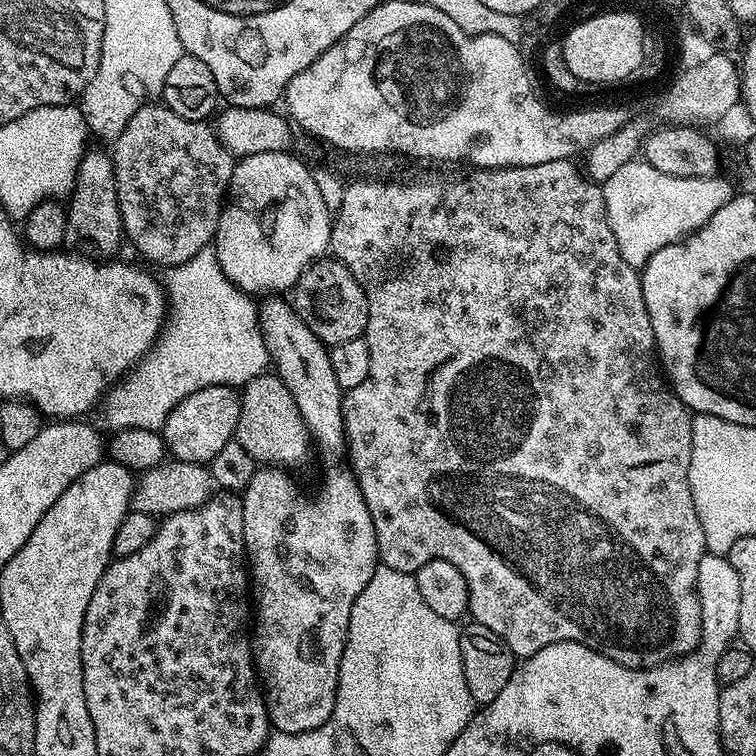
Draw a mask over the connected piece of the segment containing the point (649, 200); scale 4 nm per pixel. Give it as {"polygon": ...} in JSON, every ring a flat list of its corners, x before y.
{"polygon":[[643,162,627,164,622,166,622,170,610,174,610,178,602,184,608,221,610,230,614,230,618,250,622,258,626,258,628,265,637,270,643,269,644,263,658,250,678,243,691,232,699,230,714,214,718,214,718,210,722,210,722,206,726,206,726,202,730,202,734,195,734,189,720,179,716,176,674,178,674,174,661,174,659,170,654,170,654,166]]}

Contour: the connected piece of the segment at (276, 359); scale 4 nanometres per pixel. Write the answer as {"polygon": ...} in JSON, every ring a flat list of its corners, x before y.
{"polygon":[[265,299,258,311,271,367,290,394,294,394,294,402,298,402,298,410,302,410,302,418,314,441,315,451,320,451,321,458,328,464,340,464,343,460,345,463,346,441,342,418,344,392,338,386,338,378,334,378,334,366,330,366,330,348,315,336,306,322,300,320,287,299]]}

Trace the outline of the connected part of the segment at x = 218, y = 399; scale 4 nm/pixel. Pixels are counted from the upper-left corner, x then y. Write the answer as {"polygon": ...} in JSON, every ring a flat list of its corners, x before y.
{"polygon":[[208,386,174,406,162,429,164,445,177,460,207,465,227,443,234,440,240,422,241,393,236,388]]}

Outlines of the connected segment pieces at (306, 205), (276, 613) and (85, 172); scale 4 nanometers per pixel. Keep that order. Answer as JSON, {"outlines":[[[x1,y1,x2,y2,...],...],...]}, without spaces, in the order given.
{"outlines":[[[291,151,259,152,239,157,232,165,228,201,220,211,214,251,234,286,253,298,295,289,300,276,332,243,333,213,322,202,313,169,292,155]],[[260,466,242,492,244,550,254,581,252,655,268,706,271,727,286,734,302,734,332,717,342,654,348,645,350,610,378,567,376,535,370,510,351,467,332,468,317,496,304,496,279,467]],[[93,147,85,152,78,168,76,185,72,187,66,204,68,213,67,243,77,244,81,253,92,258,112,258,117,255,120,243,125,243,124,223,120,213,118,190,111,155]]]}

